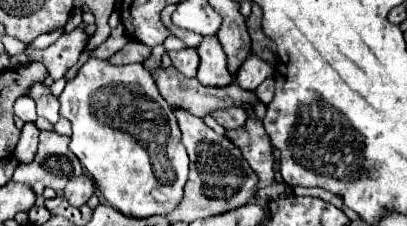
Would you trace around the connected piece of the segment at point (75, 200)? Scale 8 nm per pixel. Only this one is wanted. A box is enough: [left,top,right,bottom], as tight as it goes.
[64,175,94,207]

